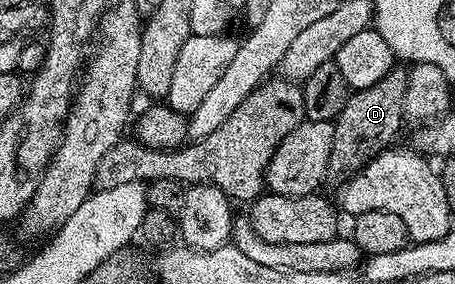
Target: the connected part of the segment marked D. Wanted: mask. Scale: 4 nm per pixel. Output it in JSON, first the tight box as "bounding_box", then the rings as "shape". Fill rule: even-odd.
{"bounding_box":[329,66,408,178],"shape":[[[395,66],[376,86],[368,86],[351,91],[344,110],[338,119],[333,121],[334,141],[330,155],[329,171],[341,178],[349,178],[362,171],[371,156],[391,147],[398,136],[398,131],[404,125],[402,103],[408,90],[407,69]]]}

